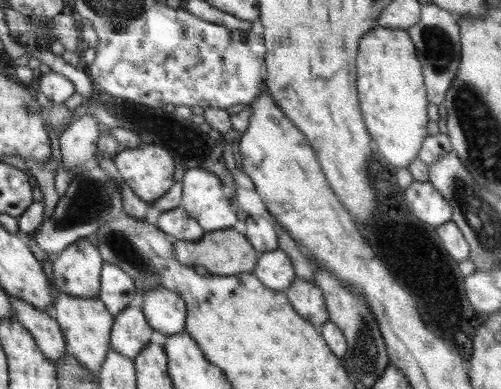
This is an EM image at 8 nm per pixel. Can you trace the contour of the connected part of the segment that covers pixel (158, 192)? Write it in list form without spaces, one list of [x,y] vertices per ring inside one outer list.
[[[159,145],[127,148],[113,159],[124,184],[148,205],[169,193],[173,179],[173,157]]]

